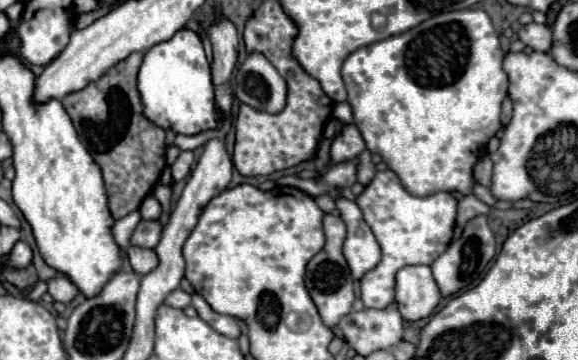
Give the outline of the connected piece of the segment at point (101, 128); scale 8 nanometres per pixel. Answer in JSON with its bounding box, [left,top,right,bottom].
[63,51,165,219]

